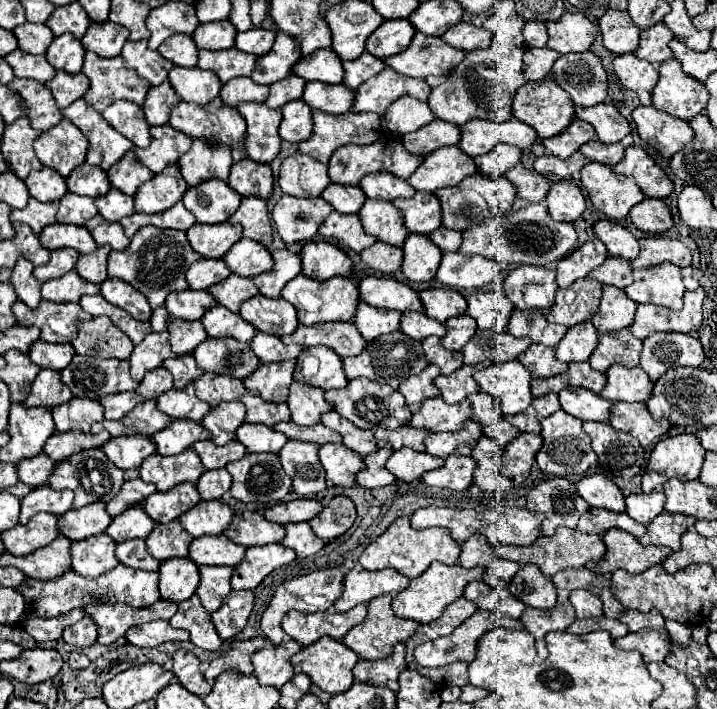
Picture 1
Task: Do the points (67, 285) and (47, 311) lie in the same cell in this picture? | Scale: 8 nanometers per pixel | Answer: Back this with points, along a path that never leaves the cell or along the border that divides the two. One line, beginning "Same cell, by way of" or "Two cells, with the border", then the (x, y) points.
Two cells, with the border (41, 299), (49, 300), (50, 302), (55, 302), (56, 304), (63, 304), (68, 302), (79, 303)

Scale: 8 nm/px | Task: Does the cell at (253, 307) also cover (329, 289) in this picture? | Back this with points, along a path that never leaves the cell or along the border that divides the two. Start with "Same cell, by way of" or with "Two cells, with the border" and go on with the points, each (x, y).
Two cells, with the border (281, 297), (285, 298), (286, 300), (288, 300), (288, 302), (291, 302), (294, 305), (294, 308), (297, 312), (299, 323)

